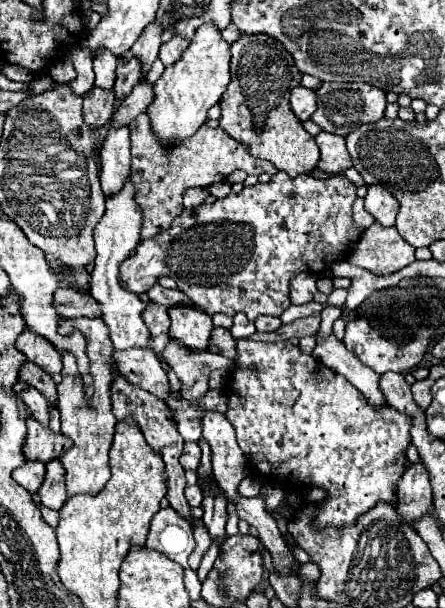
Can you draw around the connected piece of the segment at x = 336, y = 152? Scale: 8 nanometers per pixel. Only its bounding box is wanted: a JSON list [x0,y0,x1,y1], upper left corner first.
[316,132,352,174]

